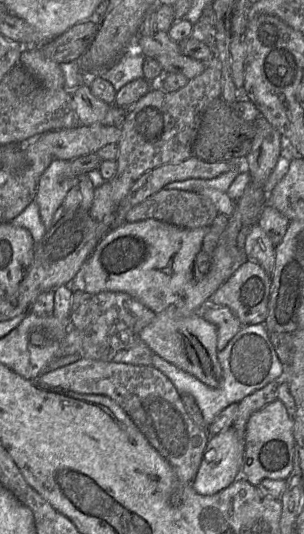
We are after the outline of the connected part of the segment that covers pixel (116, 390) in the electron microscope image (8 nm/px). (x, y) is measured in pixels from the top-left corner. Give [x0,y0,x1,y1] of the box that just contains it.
[39,356,210,484]

